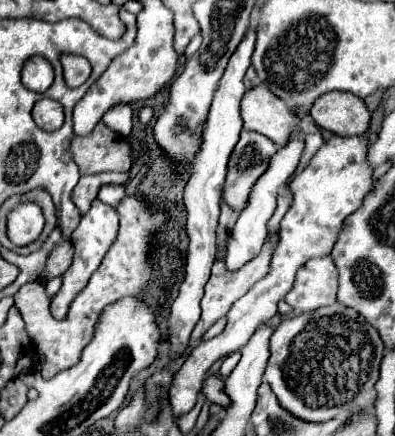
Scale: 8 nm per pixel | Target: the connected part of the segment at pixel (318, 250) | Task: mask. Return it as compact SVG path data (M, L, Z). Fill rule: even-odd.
M368 134L342 138L332 136L312 158L310 166L298 174L290 188L292 188L292 206L280 222L280 242L272 256L272 266L266 278L256 282L226 314L226 328L222 334L208 342L200 342L190 356L186 358L184 366L176 372L176 382L172 382L172 414L180 418L196 404L198 392L202 390L202 382L206 372L216 360L240 350L248 338L254 334L256 326L276 314L276 304L290 292L296 272L314 256L326 256L332 252L336 238L340 234L340 226L344 220L362 206L364 196L372 190L372 166L368 166L368 146L372 146Z

